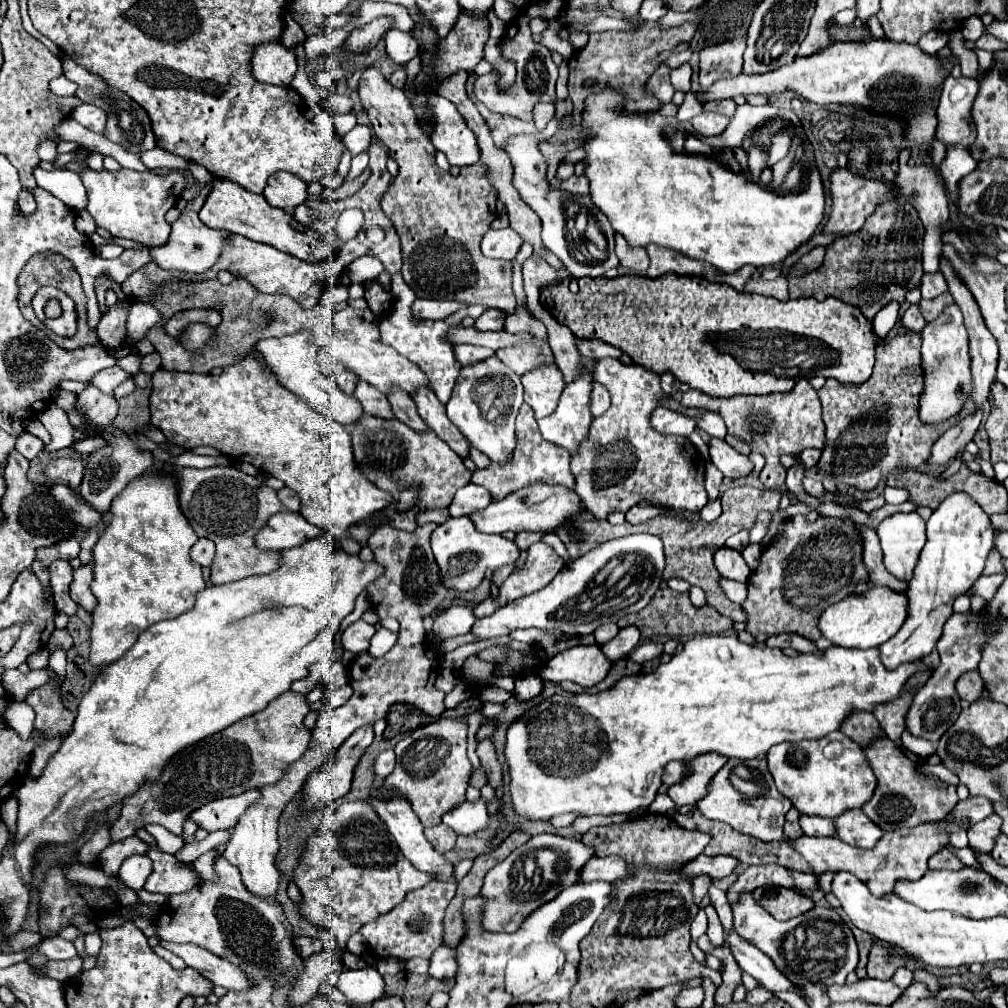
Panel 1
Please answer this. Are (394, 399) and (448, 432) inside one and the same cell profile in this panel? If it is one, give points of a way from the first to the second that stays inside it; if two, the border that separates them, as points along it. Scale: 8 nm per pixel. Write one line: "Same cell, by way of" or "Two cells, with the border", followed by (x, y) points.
Two cells, with the border (411, 393), (412, 400), (414, 401), (414, 404), (416, 404), (418, 414), (422, 417), (422, 420), (429, 426), (429, 429)

